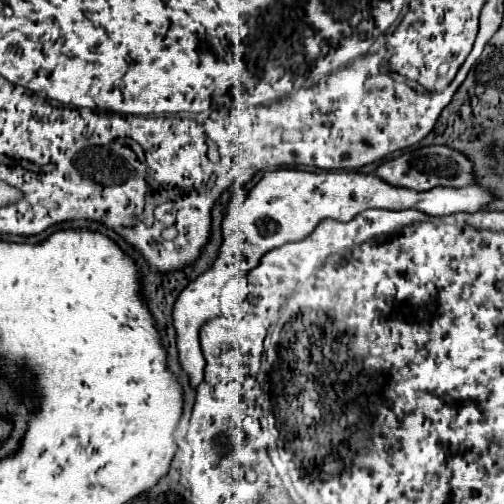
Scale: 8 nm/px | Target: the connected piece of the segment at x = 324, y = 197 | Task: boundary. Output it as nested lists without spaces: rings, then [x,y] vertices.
[[[278,169],[266,171],[260,183],[248,193],[232,195],[222,223],[224,243],[220,255],[238,255],[238,267],[258,267],[260,259],[290,241],[302,241],[308,237],[322,219],[352,221],[356,215],[368,209],[418,209],[434,217],[452,215],[458,211],[478,213],[494,201],[494,193],[480,185],[462,189],[434,187],[418,193],[404,187],[394,187],[378,175],[366,175],[360,171],[304,171],[304,169]]]

